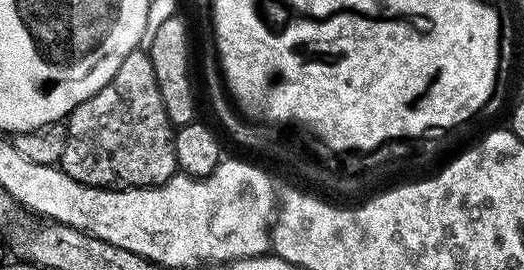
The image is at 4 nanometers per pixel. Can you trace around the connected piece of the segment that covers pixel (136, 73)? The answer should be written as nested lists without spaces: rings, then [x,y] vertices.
[[[135,50],[120,62],[120,70],[92,98],[80,102],[64,121],[66,141],[60,161],[63,172],[93,188],[155,188],[178,172],[174,149],[175,125],[171,124],[160,98],[156,70],[152,70],[149,51]]]

